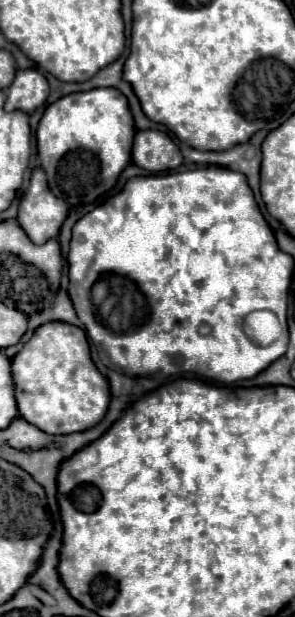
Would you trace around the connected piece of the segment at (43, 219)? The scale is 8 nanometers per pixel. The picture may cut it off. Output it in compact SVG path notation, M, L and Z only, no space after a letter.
M35 169L31 175L31 185L21 197L17 221L35 243L55 239L67 217L69 205L55 197L47 187L47 177L43 169Z

